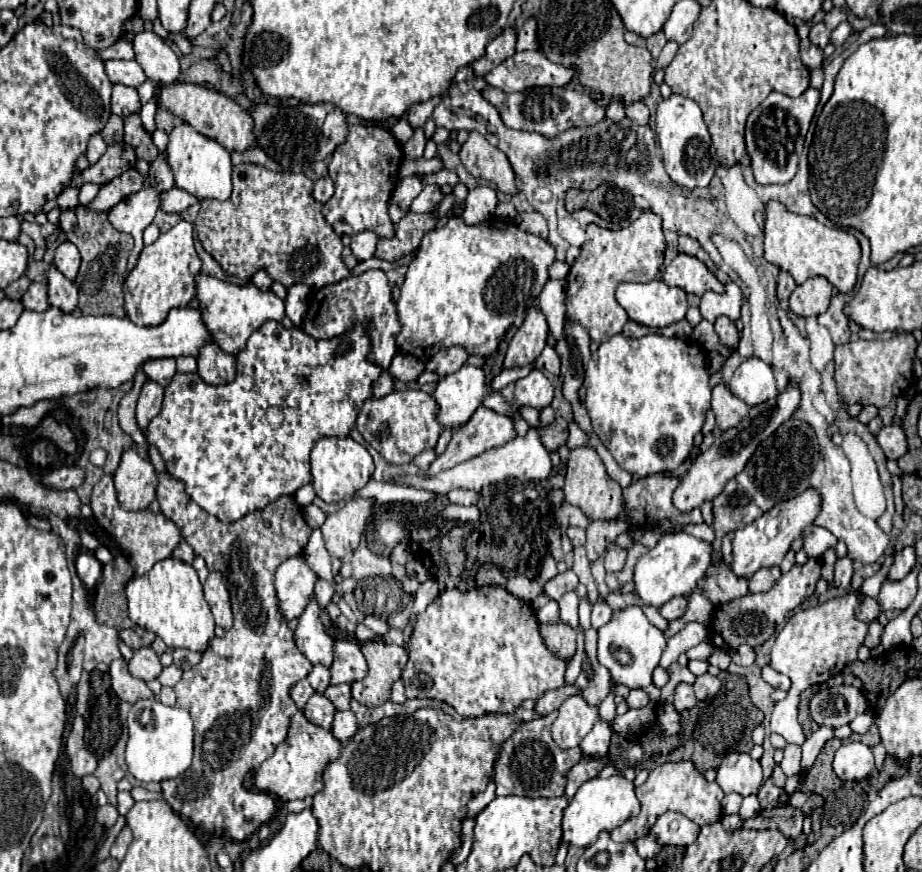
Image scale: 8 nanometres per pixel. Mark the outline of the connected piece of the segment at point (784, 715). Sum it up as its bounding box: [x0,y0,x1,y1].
[770,589,868,747]

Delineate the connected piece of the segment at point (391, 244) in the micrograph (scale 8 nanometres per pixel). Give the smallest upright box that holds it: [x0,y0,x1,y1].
[376,211,438,263]

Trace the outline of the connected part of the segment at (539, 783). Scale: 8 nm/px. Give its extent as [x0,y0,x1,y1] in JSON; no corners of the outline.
[494,710,582,797]

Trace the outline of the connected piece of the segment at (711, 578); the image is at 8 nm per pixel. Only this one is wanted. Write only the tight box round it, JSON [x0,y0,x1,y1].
[698,561,748,605]

